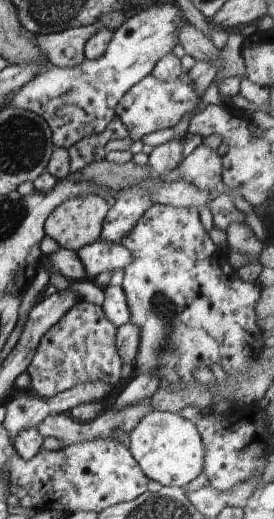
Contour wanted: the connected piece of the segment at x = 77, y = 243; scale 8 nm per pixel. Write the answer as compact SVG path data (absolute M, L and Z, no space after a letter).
M96 194L66 200L50 212L44 224L46 235L60 248L77 252L100 239L110 204Z

